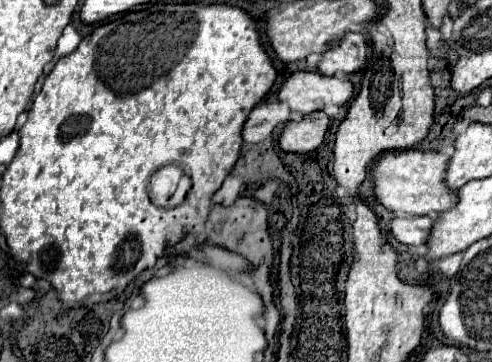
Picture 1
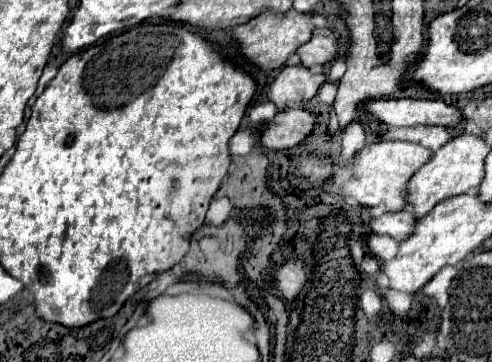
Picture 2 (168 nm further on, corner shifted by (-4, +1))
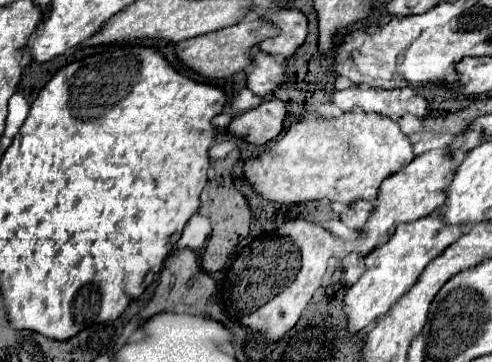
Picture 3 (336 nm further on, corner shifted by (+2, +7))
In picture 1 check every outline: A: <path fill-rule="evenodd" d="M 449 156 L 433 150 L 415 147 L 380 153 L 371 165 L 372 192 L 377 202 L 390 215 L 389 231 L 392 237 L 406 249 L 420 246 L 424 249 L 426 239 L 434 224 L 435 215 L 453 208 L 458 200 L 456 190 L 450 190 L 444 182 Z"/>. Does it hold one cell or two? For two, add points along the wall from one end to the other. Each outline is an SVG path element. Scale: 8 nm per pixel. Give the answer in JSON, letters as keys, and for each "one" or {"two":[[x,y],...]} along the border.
{"A":{"two":[[392,215],[396,213],[403,213],[405,215],[429,214],[433,218]]}}

